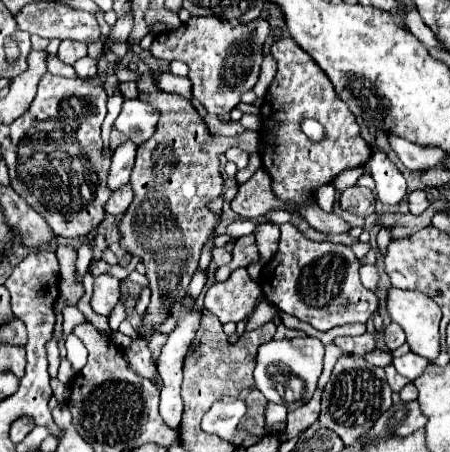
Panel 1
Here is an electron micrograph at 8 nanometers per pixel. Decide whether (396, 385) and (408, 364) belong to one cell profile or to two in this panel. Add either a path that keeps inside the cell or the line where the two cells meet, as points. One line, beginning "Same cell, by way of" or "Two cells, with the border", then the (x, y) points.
Two cells, with the border (392, 364), (395, 366), (397, 373), (400, 373), (401, 375), (408, 377), (410, 379), (410, 382)

